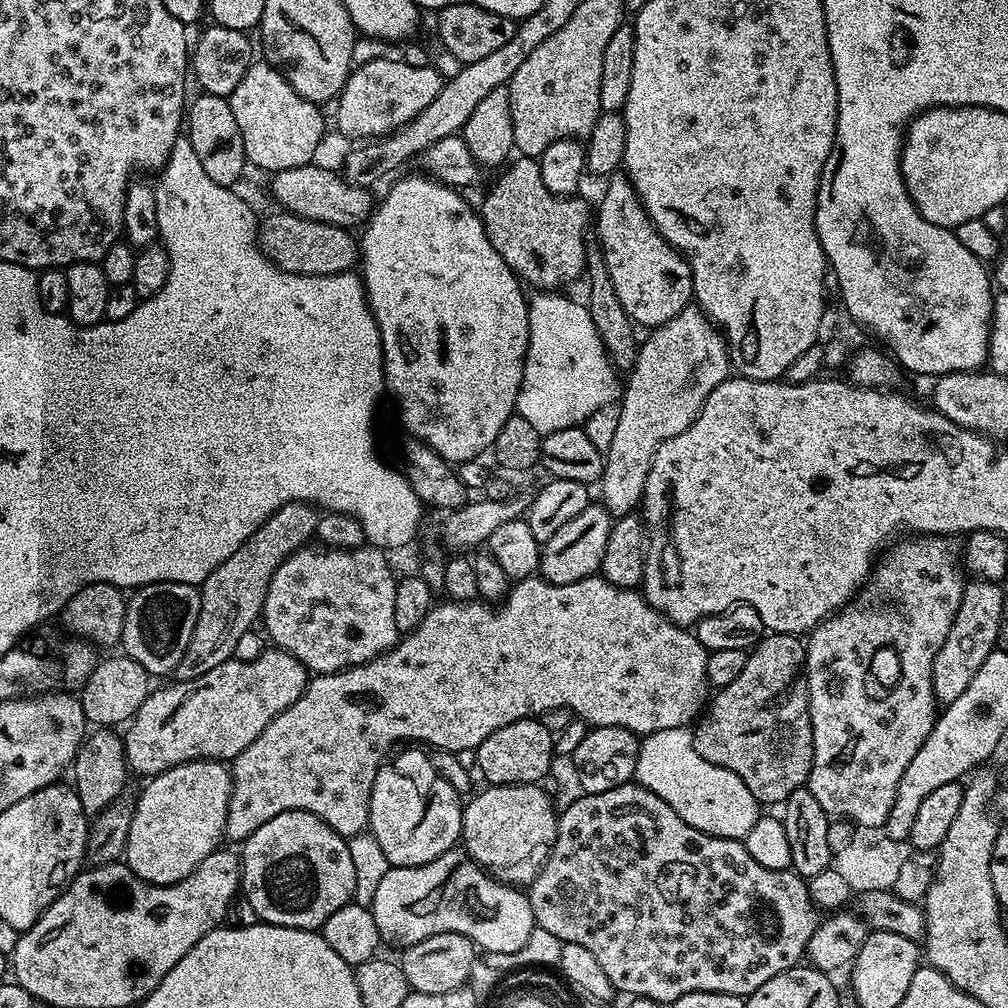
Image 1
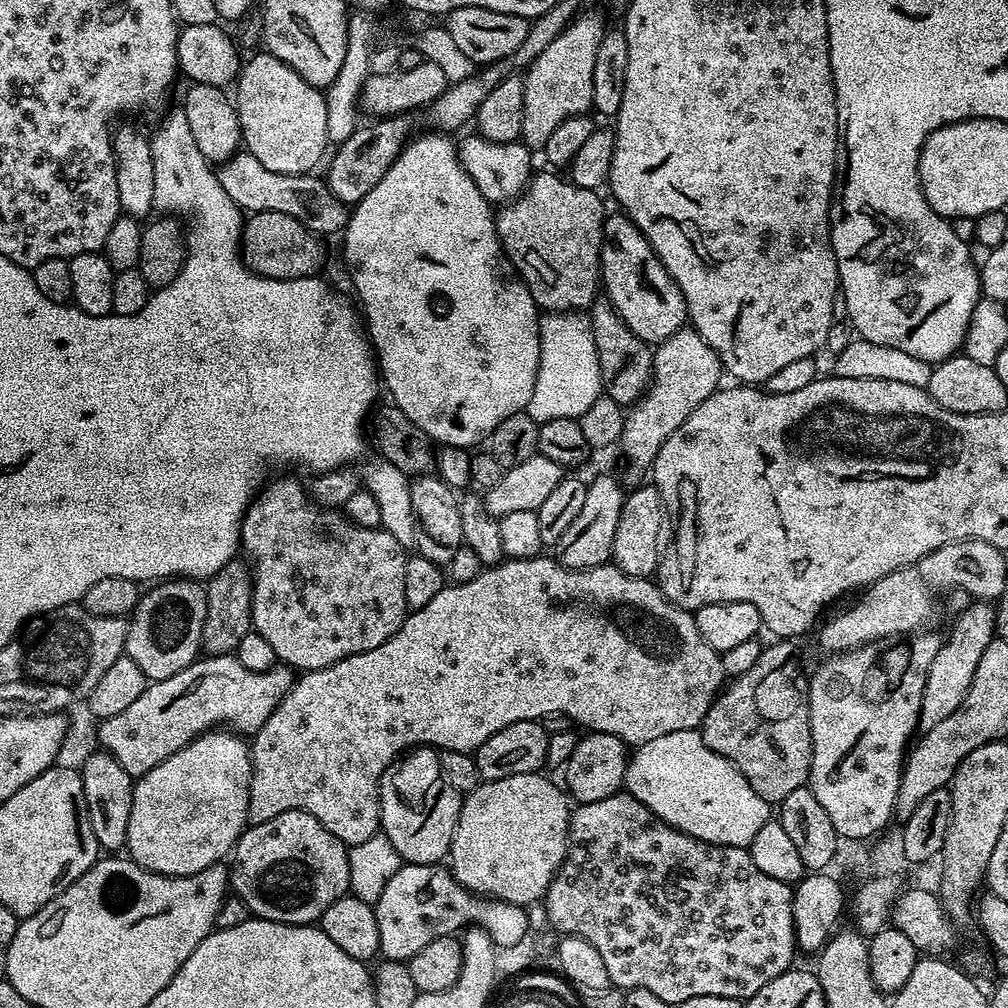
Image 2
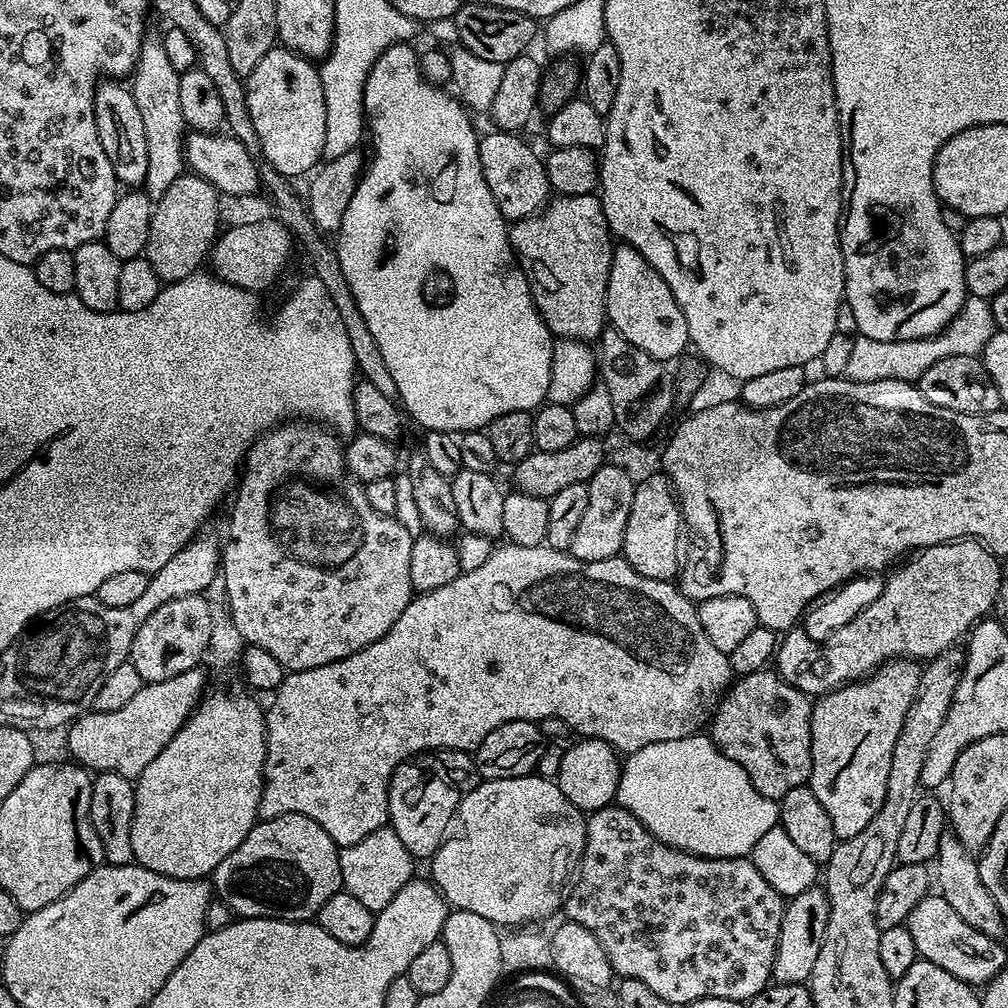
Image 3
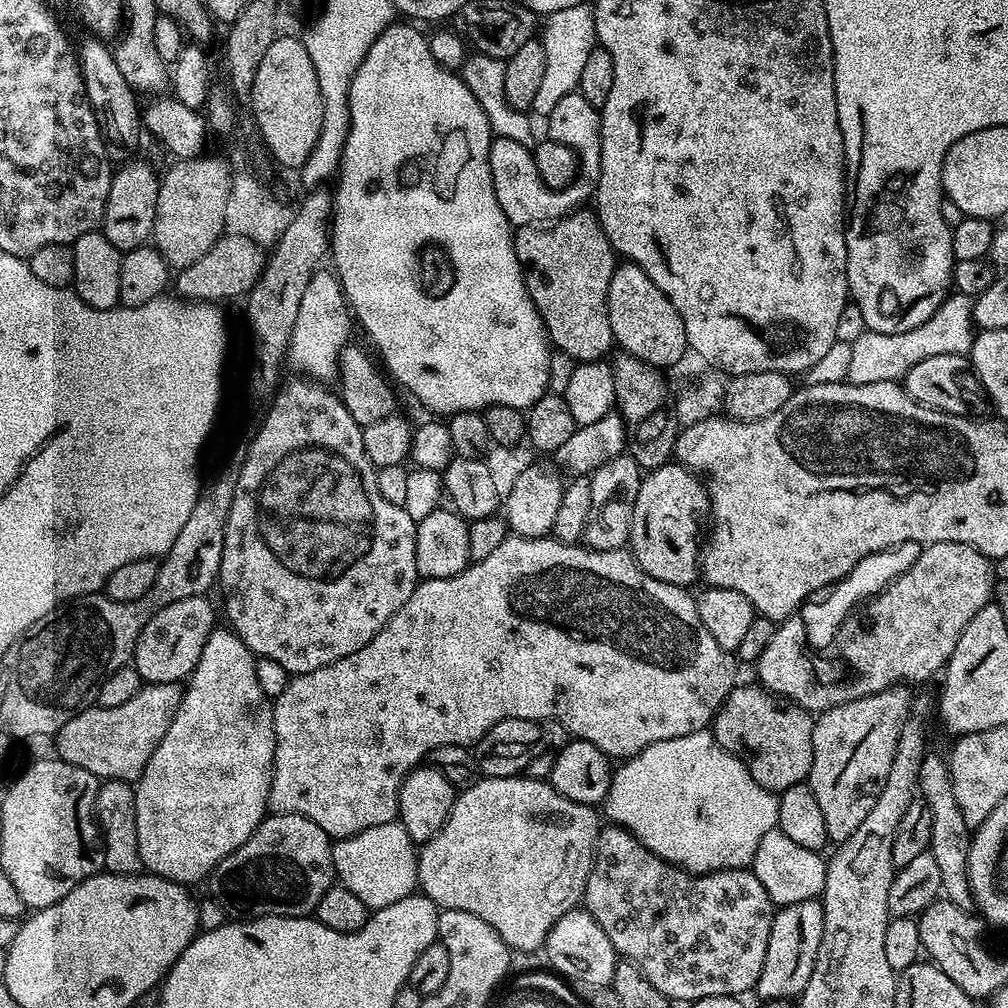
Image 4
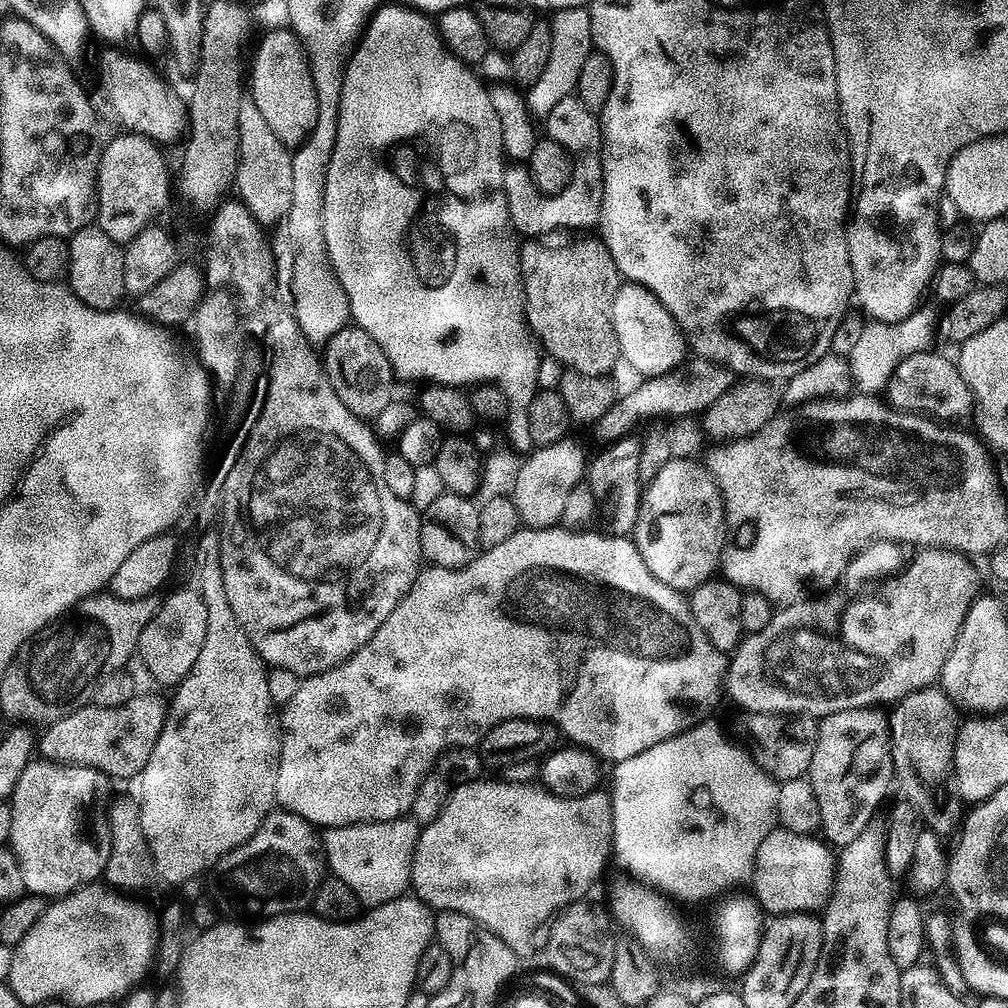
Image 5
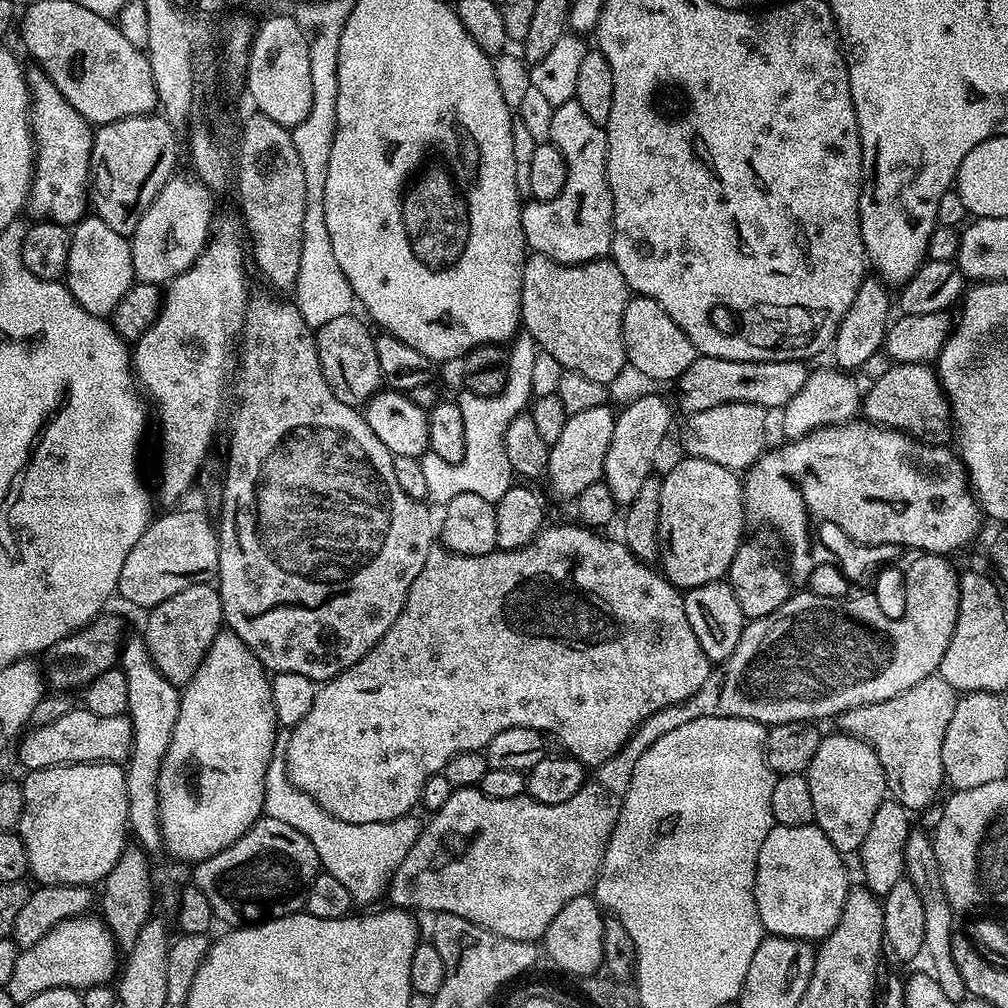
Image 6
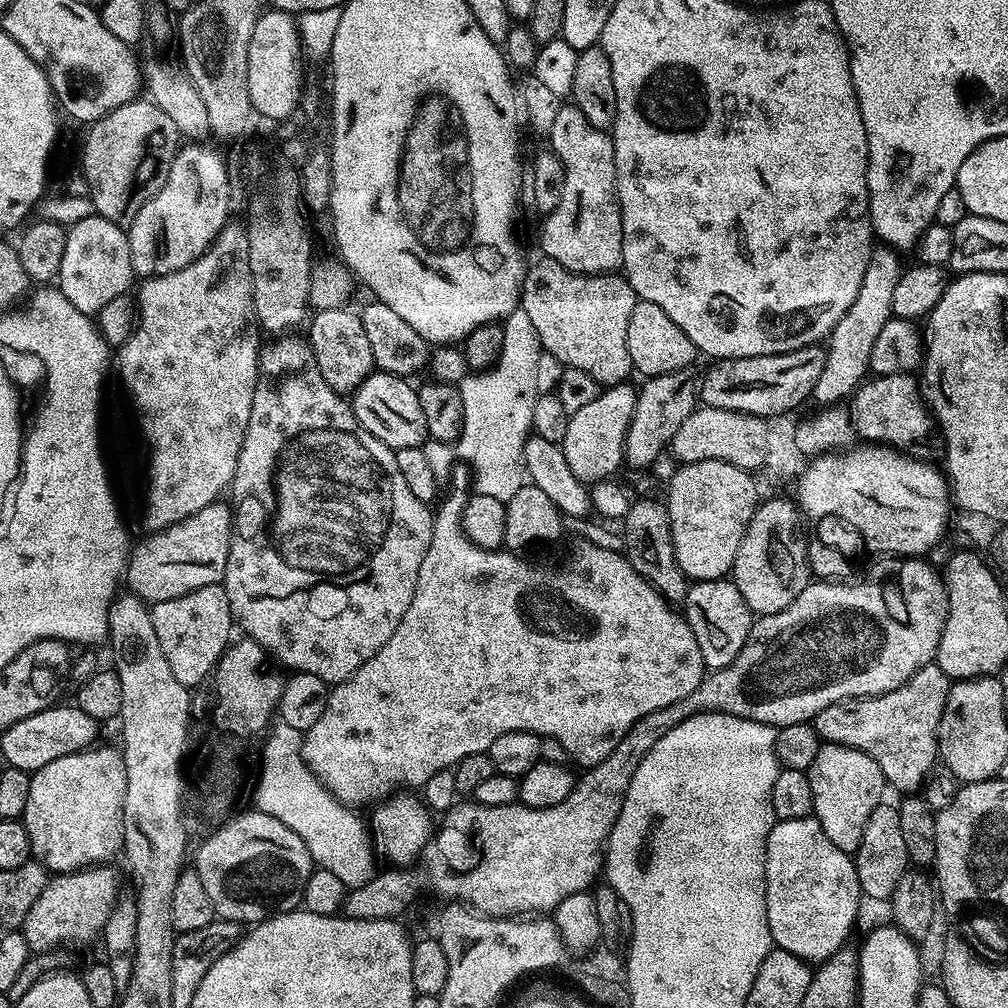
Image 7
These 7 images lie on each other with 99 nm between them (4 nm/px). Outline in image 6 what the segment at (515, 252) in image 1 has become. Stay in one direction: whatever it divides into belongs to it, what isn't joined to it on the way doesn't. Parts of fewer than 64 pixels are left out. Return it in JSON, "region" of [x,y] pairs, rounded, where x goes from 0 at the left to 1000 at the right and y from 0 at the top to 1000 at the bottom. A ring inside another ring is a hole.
{"region":[[[528,252],[520,259],[516,316],[535,348],[554,355],[563,368],[572,369],[600,383],[621,365],[617,315],[625,287],[617,268],[606,256],[584,262],[556,262],[544,254]]]}

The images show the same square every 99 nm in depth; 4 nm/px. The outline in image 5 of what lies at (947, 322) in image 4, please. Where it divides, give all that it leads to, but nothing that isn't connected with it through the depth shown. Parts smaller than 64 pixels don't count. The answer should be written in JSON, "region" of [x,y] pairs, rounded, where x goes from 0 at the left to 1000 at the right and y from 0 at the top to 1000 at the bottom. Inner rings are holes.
{"region":[[[914,304],[897,317],[886,321],[874,317],[861,319],[862,322],[852,331],[840,354],[845,380],[854,392],[868,392],[872,390],[871,387],[880,386],[883,375],[895,355],[903,355],[903,351],[920,348],[921,335],[924,329],[926,332],[931,319],[931,310],[928,310],[930,307],[925,306]]]}

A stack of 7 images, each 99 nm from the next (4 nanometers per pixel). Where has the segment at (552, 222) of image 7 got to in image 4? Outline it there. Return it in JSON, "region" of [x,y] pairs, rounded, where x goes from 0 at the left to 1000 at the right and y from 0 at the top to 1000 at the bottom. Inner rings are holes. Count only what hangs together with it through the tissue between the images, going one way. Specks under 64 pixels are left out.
{"region":[[[574,89],[557,97],[542,116],[543,138],[558,141],[569,149],[575,162],[574,178],[564,187],[544,187],[534,173],[528,151],[504,137],[491,136],[486,145],[486,173],[490,181],[490,192],[494,192],[494,204],[507,220],[509,227],[527,226],[541,220],[551,220],[574,207],[588,197],[591,178],[595,175],[595,108],[585,105]]]}

